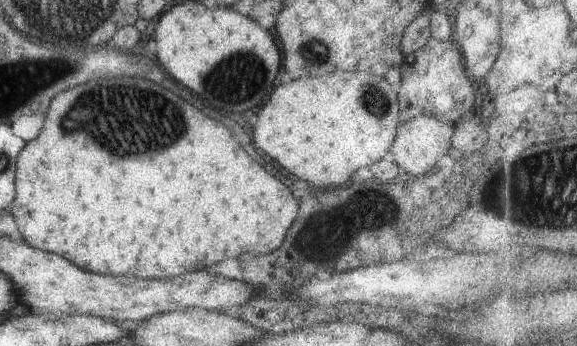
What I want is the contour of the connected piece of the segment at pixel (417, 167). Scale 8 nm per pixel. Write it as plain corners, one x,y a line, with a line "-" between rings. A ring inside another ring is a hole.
420,114
415,118
405,122
400,122
394,141
389,147
392,154
392,160
401,168
407,170
409,174
425,174
435,168
435,162
439,156
446,154
449,150
449,136
453,132
452,121
443,121
434,116
425,116

